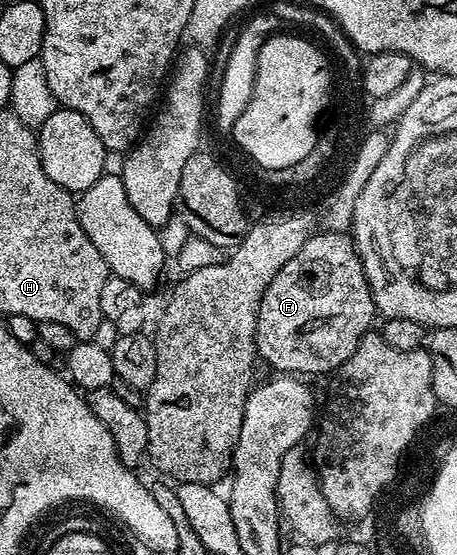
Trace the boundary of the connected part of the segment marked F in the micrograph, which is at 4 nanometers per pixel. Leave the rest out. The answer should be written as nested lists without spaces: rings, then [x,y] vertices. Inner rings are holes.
[[[344,231],[314,233],[303,249],[275,273],[271,285],[267,285],[263,293],[257,318],[257,355],[265,358],[277,373],[294,377],[328,376],[342,367],[347,357],[355,353],[361,338],[370,334],[373,315],[373,294],[352,238]]]

